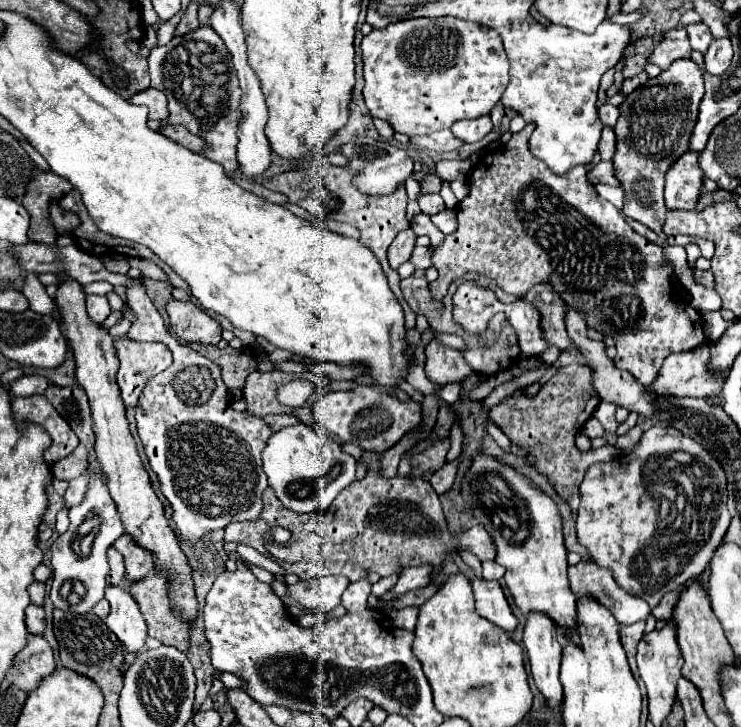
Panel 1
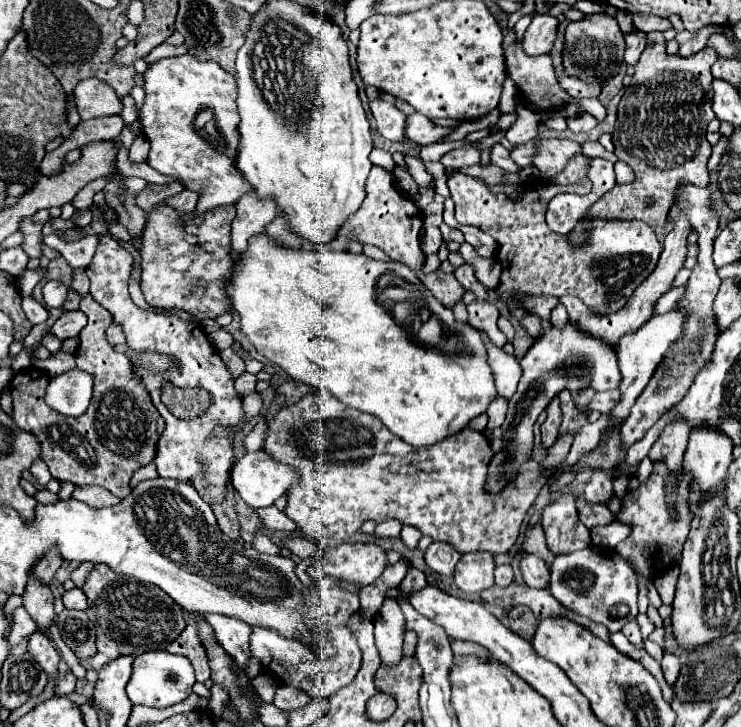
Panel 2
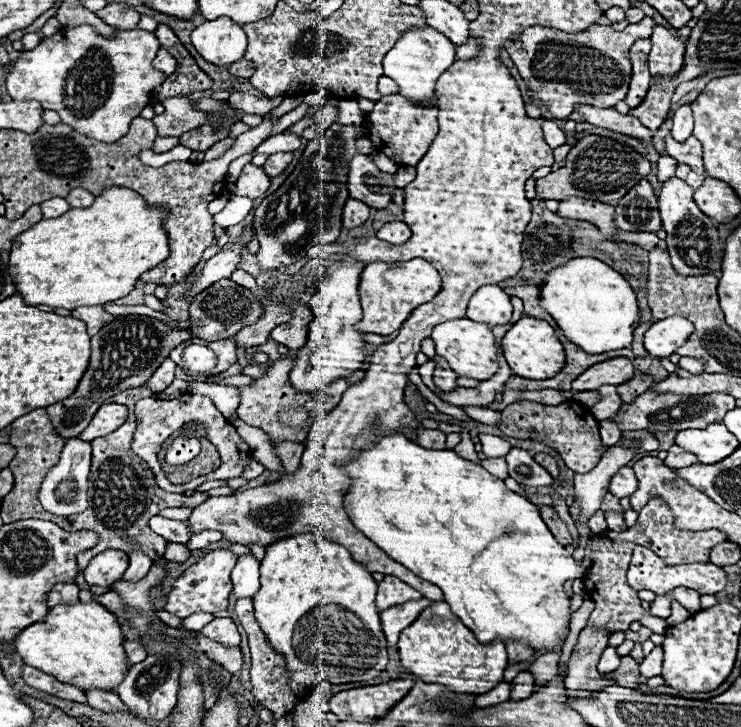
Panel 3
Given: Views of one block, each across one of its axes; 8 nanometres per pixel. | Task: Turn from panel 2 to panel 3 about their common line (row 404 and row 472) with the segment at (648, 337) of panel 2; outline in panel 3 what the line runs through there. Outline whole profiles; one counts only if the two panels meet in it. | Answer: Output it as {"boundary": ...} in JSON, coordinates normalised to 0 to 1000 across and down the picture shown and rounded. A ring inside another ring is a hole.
{"boundary":[[[842,641],[842,644],[837,644],[837,646],[826,655],[821,677],[829,680],[829,682],[834,682],[834,685],[848,685],[848,682],[858,674],[858,666],[861,666],[861,660],[858,660],[853,644]]]}

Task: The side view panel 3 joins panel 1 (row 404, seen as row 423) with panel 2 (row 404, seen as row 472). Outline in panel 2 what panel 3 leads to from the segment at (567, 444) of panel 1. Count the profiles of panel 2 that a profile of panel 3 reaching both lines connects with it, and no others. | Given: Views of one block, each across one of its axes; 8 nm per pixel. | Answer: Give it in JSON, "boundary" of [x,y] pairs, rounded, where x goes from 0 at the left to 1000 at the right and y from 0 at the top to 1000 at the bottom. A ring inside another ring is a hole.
{"boundary":[[[791,534],[788,539],[775,539],[775,542],[772,542],[772,547],[775,547],[777,561],[780,561],[783,567],[791,567],[791,561],[788,561],[788,558],[791,558],[791,553],[794,553],[794,550],[799,550],[799,545],[802,545],[802,542],[804,542],[804,539],[802,539],[799,534]]]}

